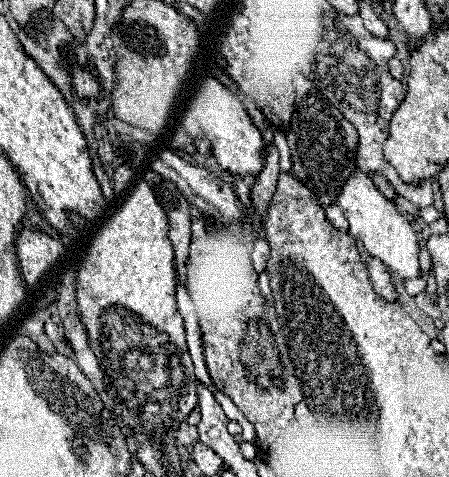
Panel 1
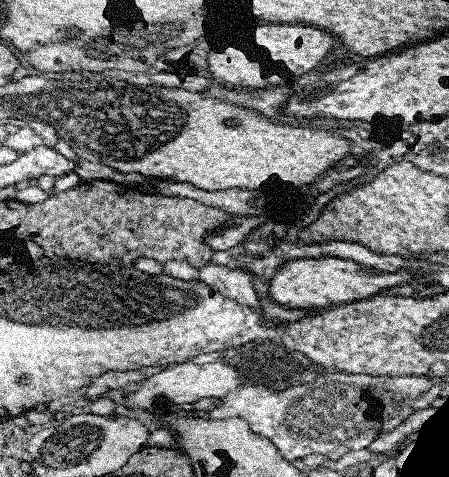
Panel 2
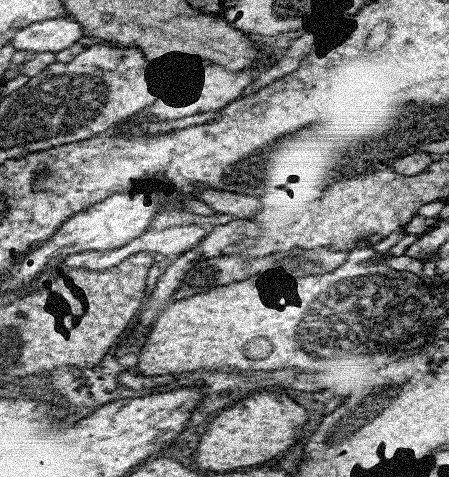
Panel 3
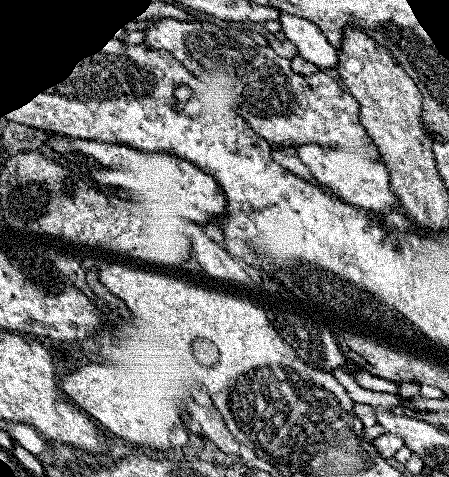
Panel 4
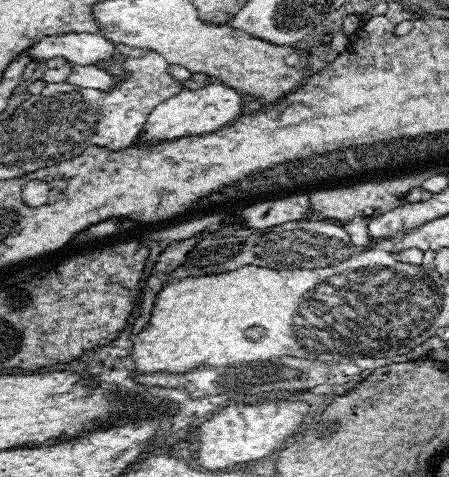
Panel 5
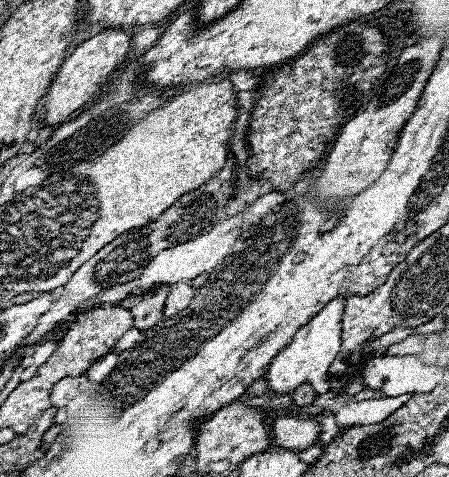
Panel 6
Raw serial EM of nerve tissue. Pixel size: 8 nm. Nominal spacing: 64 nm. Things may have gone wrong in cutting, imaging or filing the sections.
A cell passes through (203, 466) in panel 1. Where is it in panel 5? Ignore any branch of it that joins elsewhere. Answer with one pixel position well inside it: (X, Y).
(447, 264)

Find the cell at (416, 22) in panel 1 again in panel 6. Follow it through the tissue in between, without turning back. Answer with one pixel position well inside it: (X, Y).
(394, 376)

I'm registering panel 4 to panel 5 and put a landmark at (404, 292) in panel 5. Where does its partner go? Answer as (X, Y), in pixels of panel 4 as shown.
(331, 438)

